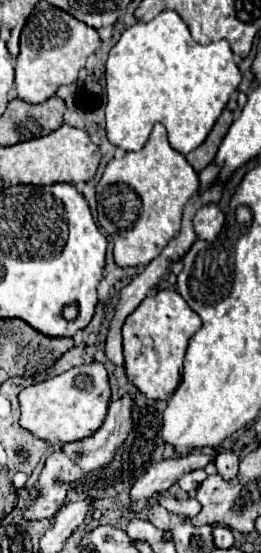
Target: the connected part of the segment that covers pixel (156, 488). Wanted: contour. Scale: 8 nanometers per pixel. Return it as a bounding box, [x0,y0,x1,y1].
[130,451,216,511]

